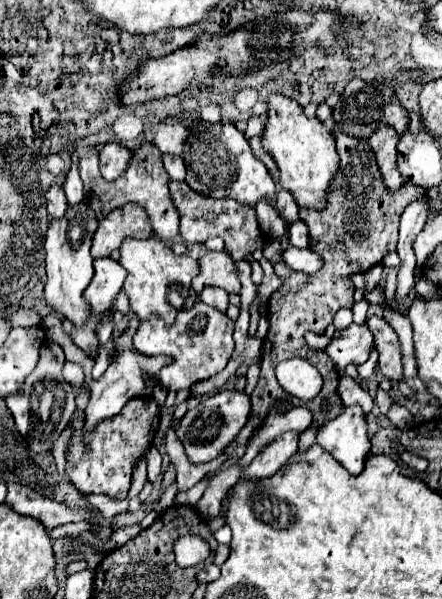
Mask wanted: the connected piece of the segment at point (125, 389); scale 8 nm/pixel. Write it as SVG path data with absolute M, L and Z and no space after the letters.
M136 350L116 352L108 370L98 380L90 380L92 396L90 396L90 402L86 408L86 428L94 428L100 420L116 416L130 398L148 396L150 392L146 388L146 380L158 380L158 370L162 370L162 366L166 366L166 362L170 362L170 358L162 358L162 356L150 358Z

